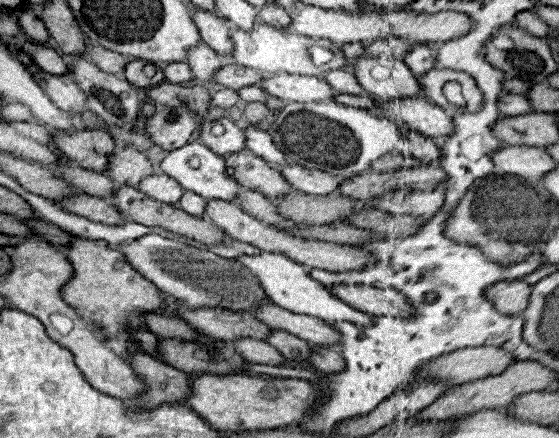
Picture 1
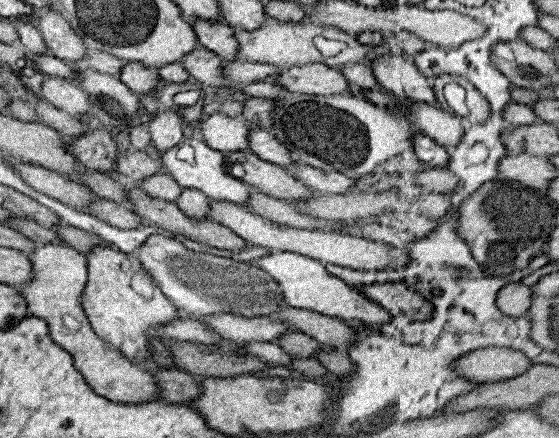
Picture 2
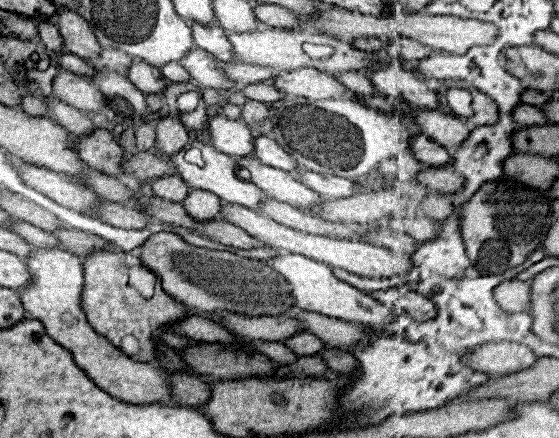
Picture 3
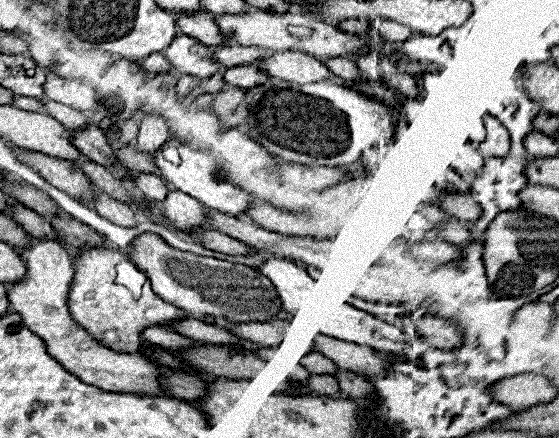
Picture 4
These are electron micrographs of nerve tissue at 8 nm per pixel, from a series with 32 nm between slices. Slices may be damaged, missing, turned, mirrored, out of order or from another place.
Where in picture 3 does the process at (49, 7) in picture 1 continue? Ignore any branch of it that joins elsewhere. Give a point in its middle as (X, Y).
(78, 39)

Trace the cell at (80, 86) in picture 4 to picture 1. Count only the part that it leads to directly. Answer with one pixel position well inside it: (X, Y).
(69, 97)

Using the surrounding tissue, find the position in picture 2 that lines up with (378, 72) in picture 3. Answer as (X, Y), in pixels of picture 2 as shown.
(383, 67)

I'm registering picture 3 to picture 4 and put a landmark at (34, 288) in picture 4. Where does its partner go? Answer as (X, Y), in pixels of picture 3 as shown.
(49, 295)

